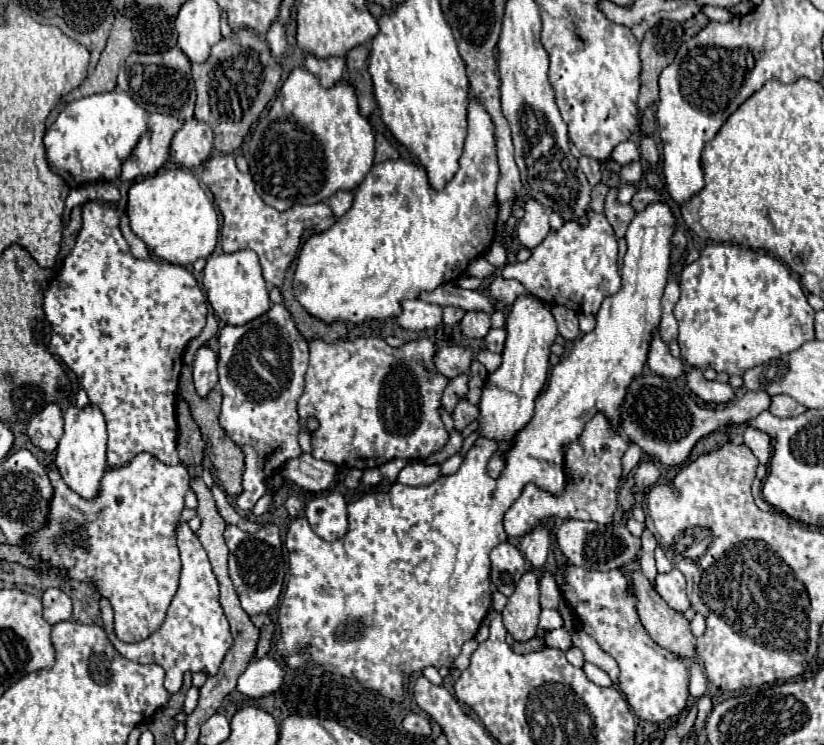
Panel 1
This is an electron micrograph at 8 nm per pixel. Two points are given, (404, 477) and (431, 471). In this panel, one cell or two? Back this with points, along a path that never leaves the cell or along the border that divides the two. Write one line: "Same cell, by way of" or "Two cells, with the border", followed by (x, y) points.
Same cell, by way of (412, 480)

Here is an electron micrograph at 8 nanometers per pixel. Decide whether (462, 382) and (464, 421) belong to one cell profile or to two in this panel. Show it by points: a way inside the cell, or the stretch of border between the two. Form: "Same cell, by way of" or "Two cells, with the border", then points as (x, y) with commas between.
Two cells, with the border (452, 415), (454, 414), (454, 409), (456, 408), (458, 401), (464, 400), (466, 398)

